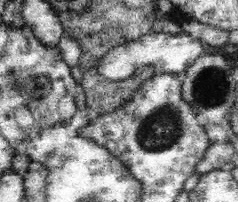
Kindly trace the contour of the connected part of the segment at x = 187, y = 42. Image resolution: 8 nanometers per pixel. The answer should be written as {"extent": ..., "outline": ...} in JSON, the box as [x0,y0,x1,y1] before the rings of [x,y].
{"extent":[97,31,204,80],"outline":[[[152,31],[144,34],[142,38],[114,46],[108,50],[100,59],[97,71],[106,79],[124,80],[130,78],[138,68],[142,66],[153,65],[155,73],[176,73],[179,76],[184,72],[197,58],[204,54],[204,48],[200,40],[190,36],[187,32],[181,31],[175,35]]]}

